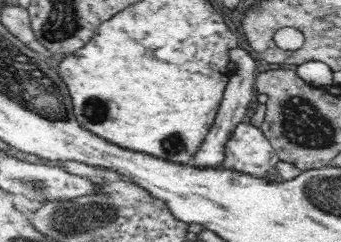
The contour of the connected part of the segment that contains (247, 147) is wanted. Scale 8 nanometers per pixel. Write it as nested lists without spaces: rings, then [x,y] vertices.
[[[239,123],[229,141],[225,141],[223,167],[227,169],[247,171],[255,177],[267,177],[267,173],[275,173],[275,165],[279,161],[277,149],[271,145],[265,133],[251,123]]]

